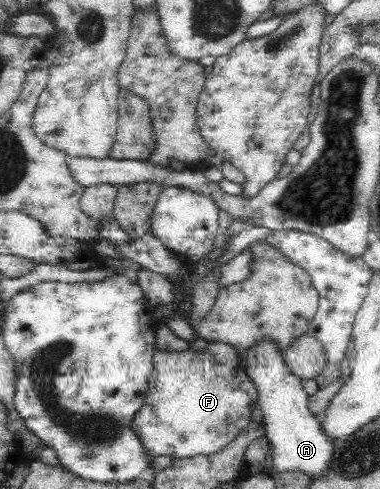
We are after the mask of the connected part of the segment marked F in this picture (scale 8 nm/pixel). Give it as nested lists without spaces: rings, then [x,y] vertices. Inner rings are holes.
[[[207,348],[157,349],[148,382],[144,404],[131,421],[131,429],[138,435],[150,458],[172,456],[188,459],[219,452],[252,422],[252,407],[258,406],[258,389],[250,384],[250,377],[240,374],[238,368],[231,368],[227,360],[216,362]]]

